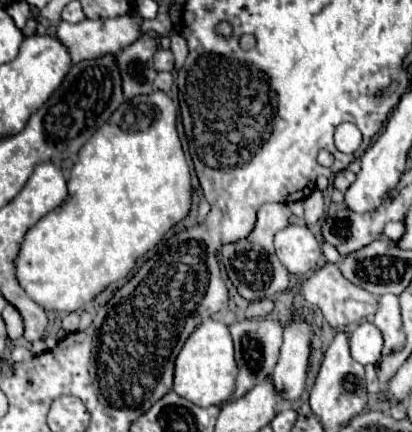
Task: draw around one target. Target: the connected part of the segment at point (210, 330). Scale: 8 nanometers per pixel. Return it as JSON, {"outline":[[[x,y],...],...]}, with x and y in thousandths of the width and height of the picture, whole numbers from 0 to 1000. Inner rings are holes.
{"outline":[[[495,741],[447,792],[422,838],[422,894],[417,903],[442,921],[456,921],[476,940],[515,940],[553,926],[568,907],[573,838],[553,755],[529,741]]]}

